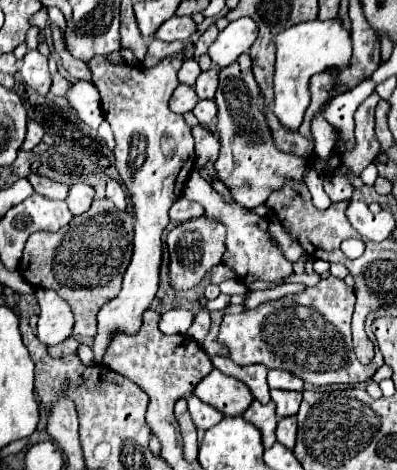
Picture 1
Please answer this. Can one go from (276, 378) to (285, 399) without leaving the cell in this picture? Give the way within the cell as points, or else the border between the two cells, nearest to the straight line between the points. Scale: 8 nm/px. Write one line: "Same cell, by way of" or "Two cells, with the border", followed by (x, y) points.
Two cells, with the border (270, 389), (292, 390), (302, 392)

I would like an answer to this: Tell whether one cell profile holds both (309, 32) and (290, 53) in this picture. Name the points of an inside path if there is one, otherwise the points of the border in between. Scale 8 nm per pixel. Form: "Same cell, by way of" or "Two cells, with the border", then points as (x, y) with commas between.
Same cell, by way of (301, 43)

